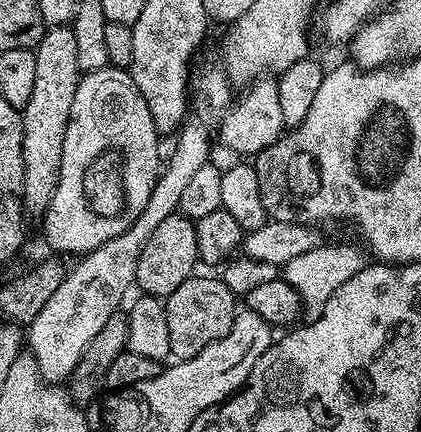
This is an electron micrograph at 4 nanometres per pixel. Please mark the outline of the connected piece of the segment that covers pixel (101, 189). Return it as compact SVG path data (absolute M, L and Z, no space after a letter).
M106 67L82 76L75 91L75 103L71 103L71 115L63 139L57 190L43 214L45 241L51 248L58 249L53 251L76 255L90 253L108 240L123 235L143 215L163 168L160 140L155 119L151 119L151 111L147 109L147 99L139 95L132 73Z

